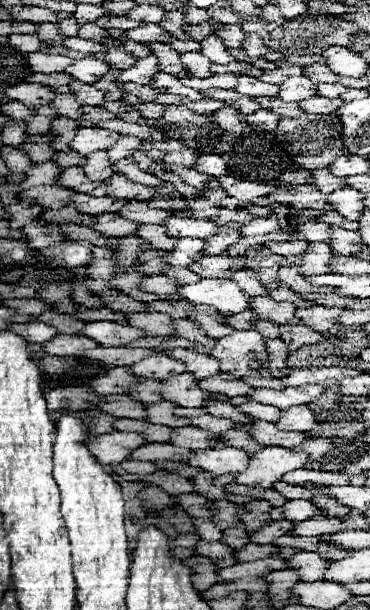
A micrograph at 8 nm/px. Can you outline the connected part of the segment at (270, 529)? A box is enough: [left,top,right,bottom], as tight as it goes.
[251,519,295,545]

